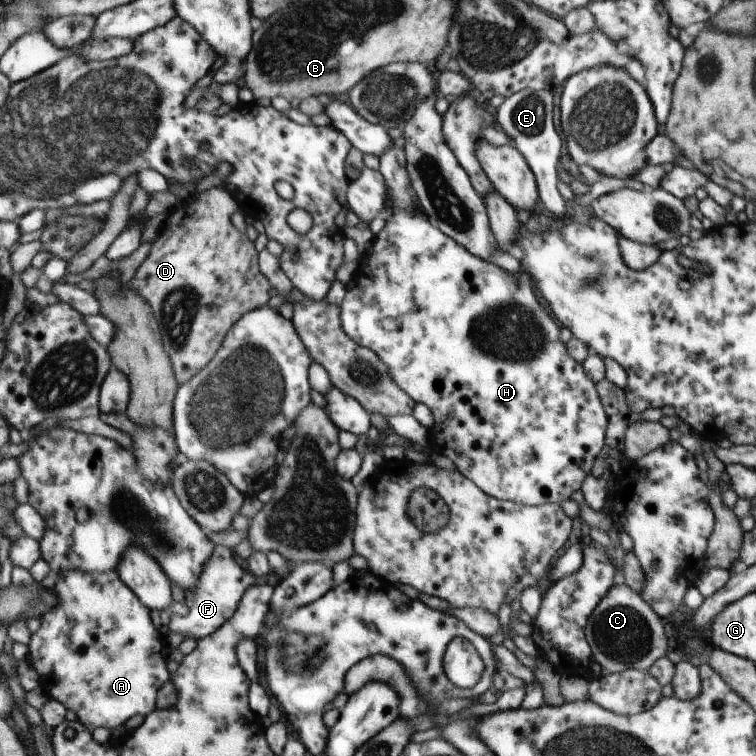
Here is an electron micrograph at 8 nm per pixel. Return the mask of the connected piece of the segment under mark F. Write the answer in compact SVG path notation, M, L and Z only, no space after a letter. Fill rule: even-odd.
M217 545L208 562L203 566L200 574L200 582L193 590L187 590L184 603L187 605L187 614L179 616L171 614L168 630L180 634L183 638L199 640L216 632L232 615L236 613L236 606L240 599L253 585L269 585L274 587L278 584L277 576L273 572L261 577L245 572L235 563L233 550L225 546Z

